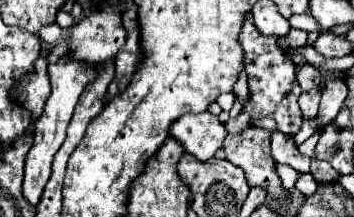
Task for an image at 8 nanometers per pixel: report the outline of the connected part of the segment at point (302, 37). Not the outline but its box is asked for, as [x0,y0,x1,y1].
[279,28,307,52]

